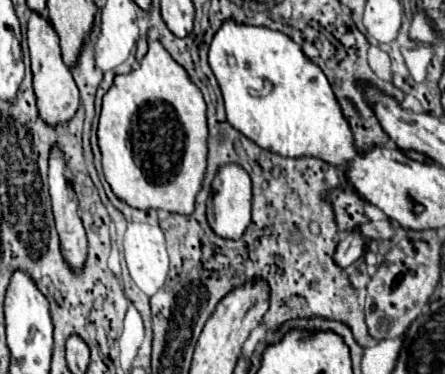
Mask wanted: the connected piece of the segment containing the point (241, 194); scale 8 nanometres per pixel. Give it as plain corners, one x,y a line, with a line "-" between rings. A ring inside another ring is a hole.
238,164
222,166
212,182
212,202
208,202
208,210
206,210
208,226
220,238
238,240
250,224
250,200
252,200
252,184
248,172

